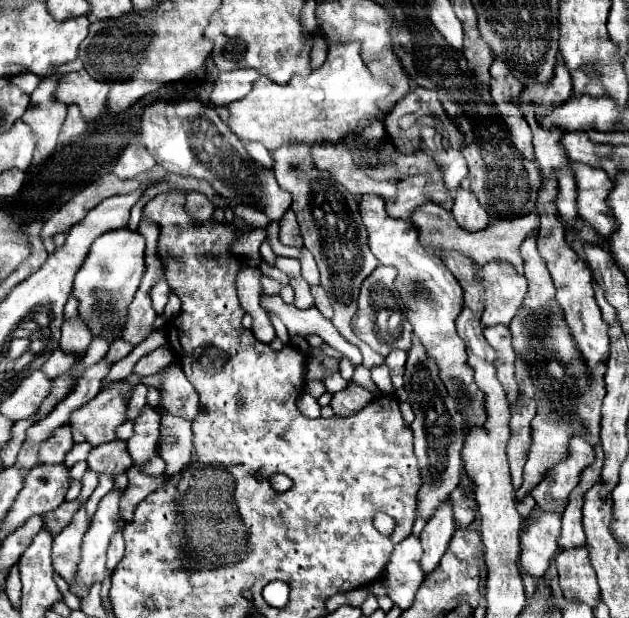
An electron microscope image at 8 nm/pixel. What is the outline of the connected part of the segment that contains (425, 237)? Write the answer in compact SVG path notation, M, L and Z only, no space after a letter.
M424 203L424 205L416 207L412 211L412 219L410 221L418 227L420 241L430 251L460 251L462 255L468 255L480 267L486 265L486 263L490 263L490 261L508 261L508 263L512 263L516 267L518 273L524 273L524 269L522 269L524 261L520 257L520 245L540 225L538 215L530 213L530 215L518 217L518 219L490 221L490 225L486 229L476 231L476 233L470 233L470 231L464 231L456 223L456 219L444 207L436 205L436 203Z

